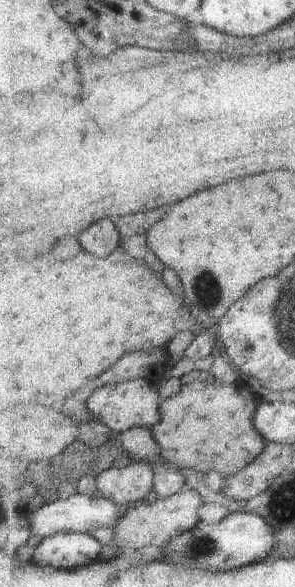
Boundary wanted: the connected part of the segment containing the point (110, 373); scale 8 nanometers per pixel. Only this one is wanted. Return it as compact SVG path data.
M156 348L152 353L128 352L124 358L120 358L114 366L99 377L100 387L150 376L154 365L158 366L166 362L168 356L164 348Z

